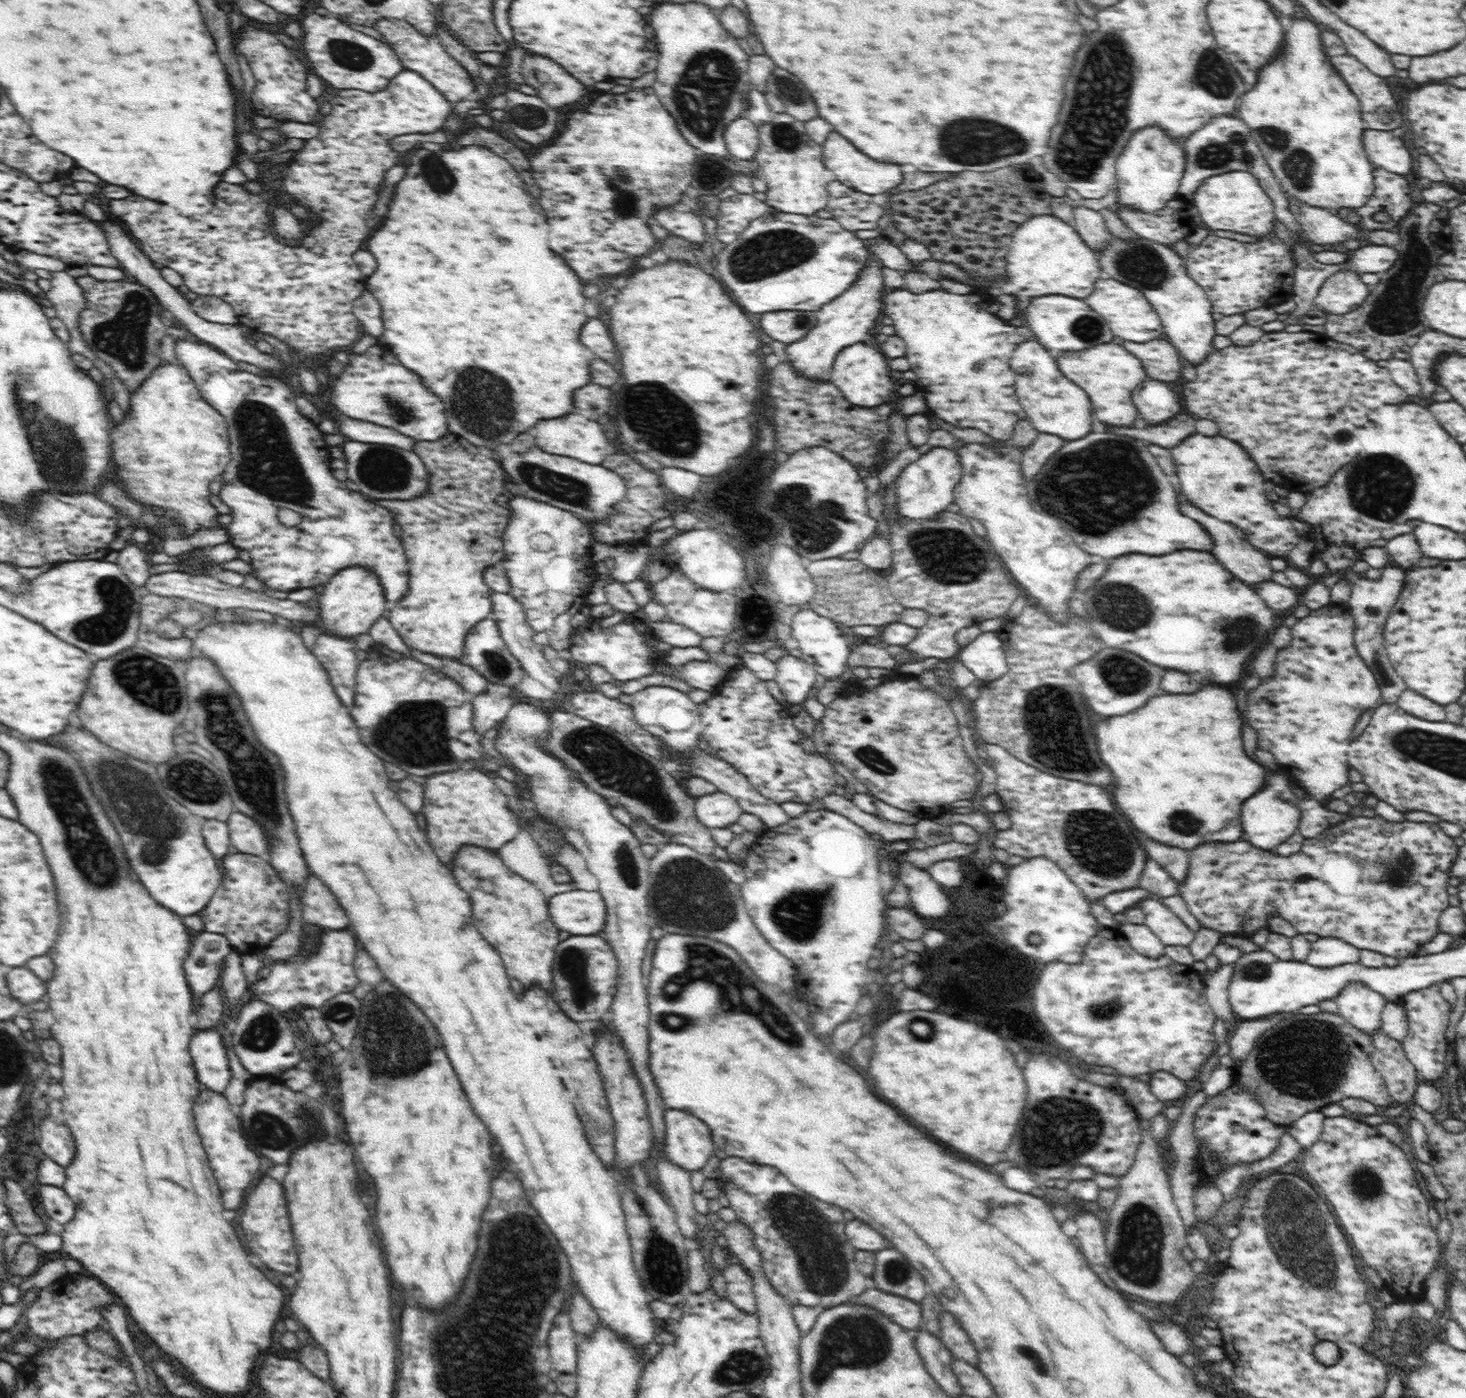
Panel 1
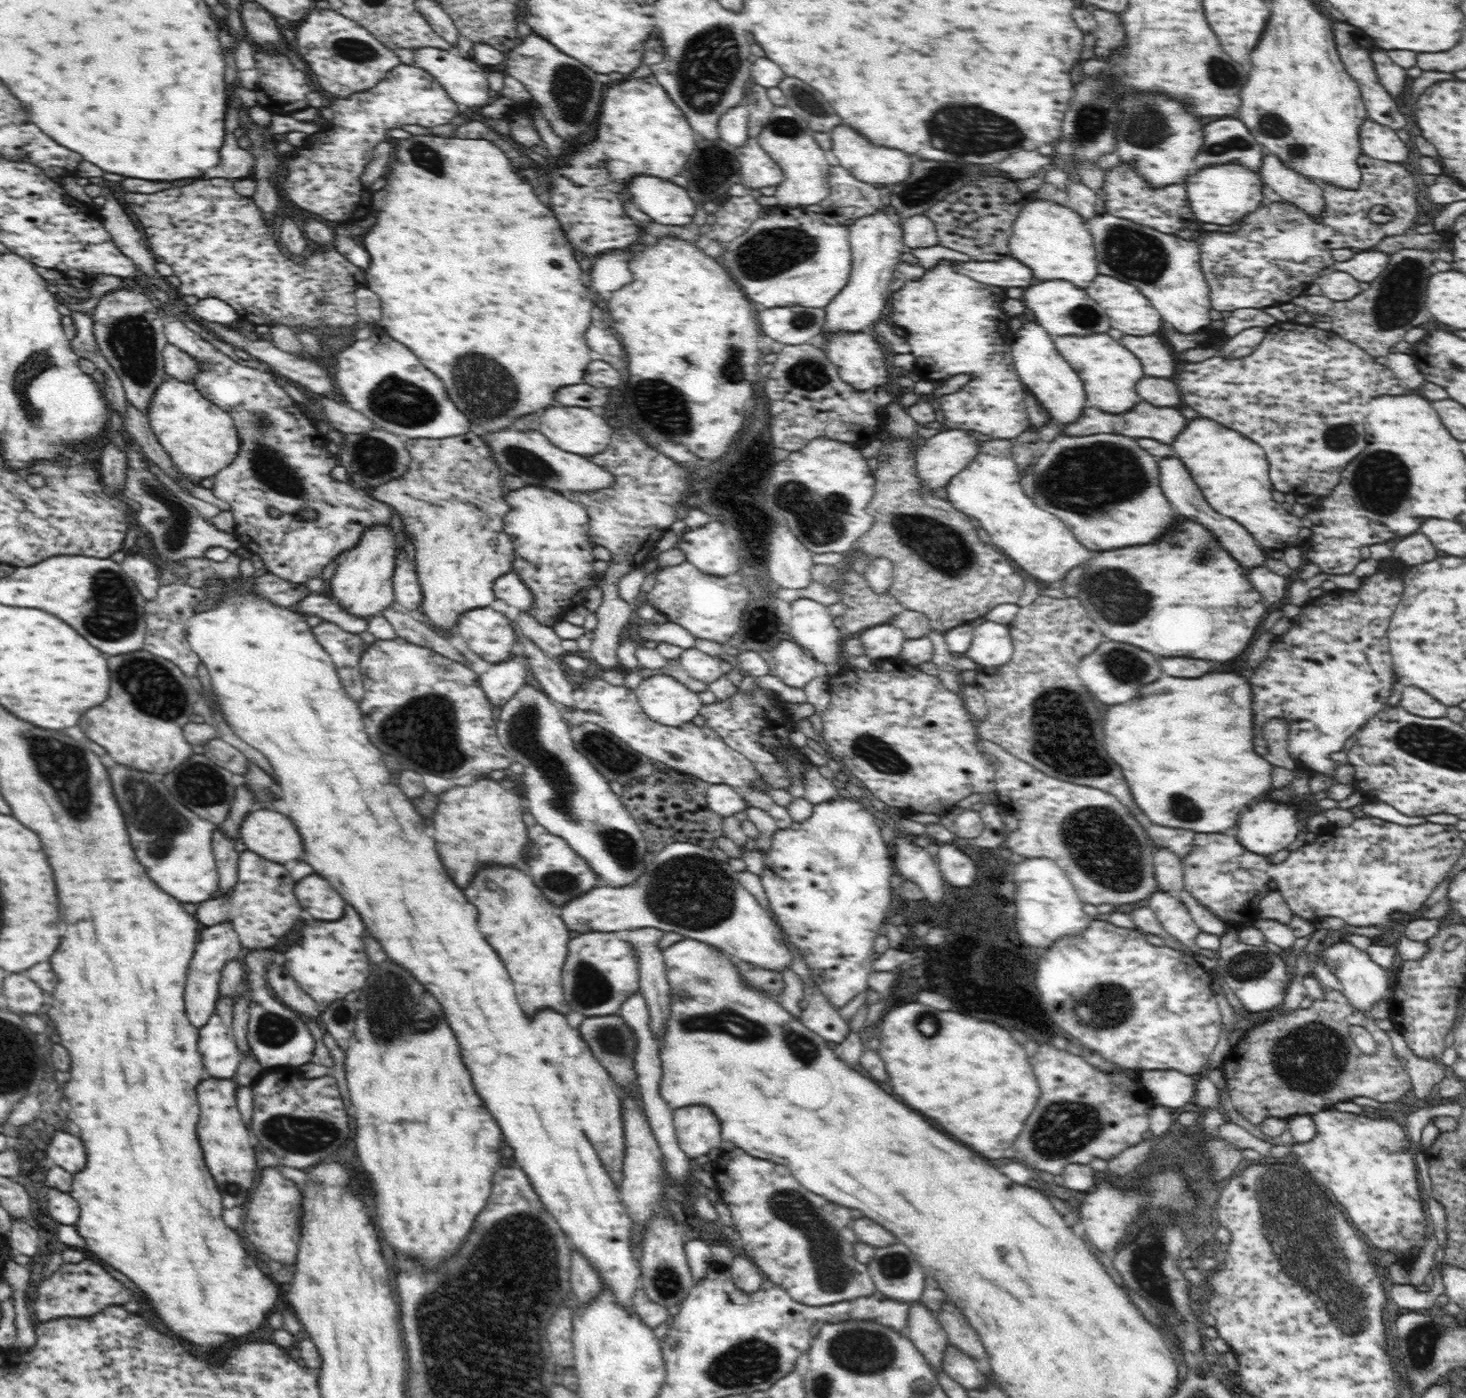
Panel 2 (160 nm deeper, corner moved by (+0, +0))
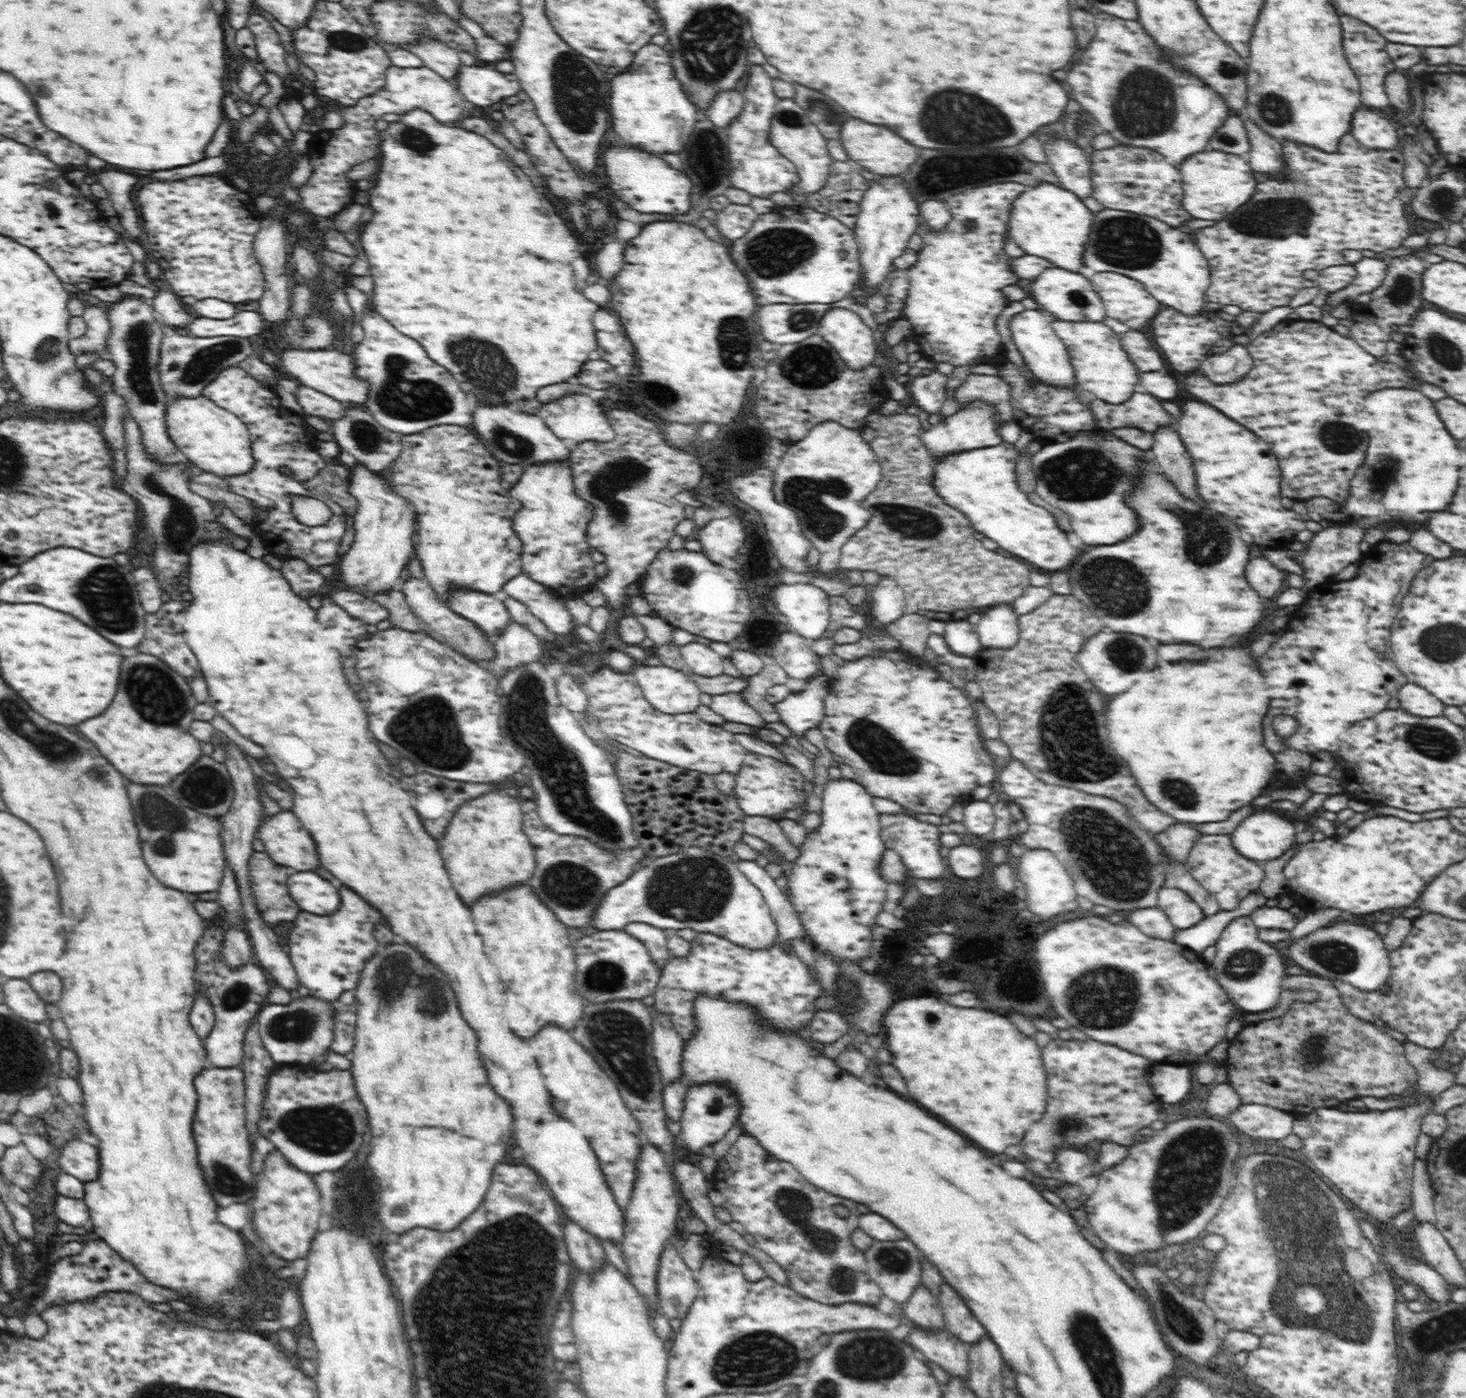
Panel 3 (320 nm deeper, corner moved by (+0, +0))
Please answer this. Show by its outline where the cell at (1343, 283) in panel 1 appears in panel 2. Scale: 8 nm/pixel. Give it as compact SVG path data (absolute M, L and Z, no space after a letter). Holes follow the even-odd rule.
M1340 270L1325 271L1316 280L1322 295L1334 301L1351 299L1360 289L1360 281L1347 272Z

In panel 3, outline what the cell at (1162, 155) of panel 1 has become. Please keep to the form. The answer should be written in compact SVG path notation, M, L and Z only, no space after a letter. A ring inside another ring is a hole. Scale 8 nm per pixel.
M1099 13L1095 16L1095 22L1096 36L1080 56L1080 62L1068 72L1070 98L1079 102L1083 110L1094 118L1098 130L1110 134L1118 141L1118 145L1152 148L1174 164L1180 164L1188 154L1204 150L1224 120L1232 116L1232 110L1226 106L1222 95L1202 84L1196 76L1176 70L1166 60L1162 48L1137 20L1124 20L1108 13Z

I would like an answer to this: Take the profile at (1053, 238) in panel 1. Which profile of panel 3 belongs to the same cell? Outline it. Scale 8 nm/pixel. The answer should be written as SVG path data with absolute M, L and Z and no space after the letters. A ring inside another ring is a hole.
M1041 181L1014 200L1009 212L1009 235L1025 253L1048 259L1054 268L1080 274L1086 271L1083 252L1092 223L1092 212L1076 194Z

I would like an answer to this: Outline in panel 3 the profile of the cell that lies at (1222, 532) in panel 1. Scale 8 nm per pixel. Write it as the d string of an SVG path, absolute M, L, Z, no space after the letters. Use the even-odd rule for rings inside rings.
M1173 425L1158 427L1153 432L1154 442L1149 454L1156 466L1162 468L1162 472L1174 480L1180 492L1192 500L1200 500L1196 494L1196 480L1192 470L1192 458L1188 456L1188 449L1184 441L1180 440L1178 431Z

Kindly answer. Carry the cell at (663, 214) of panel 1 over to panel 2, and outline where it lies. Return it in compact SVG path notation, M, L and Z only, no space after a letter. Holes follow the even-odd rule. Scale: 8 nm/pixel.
M636 175L628 181L626 190L632 196L632 200L638 204L637 209L648 214L652 218L652 222L684 226L684 224L690 224L694 214L696 214L696 206L690 199L689 192L670 180L650 175Z

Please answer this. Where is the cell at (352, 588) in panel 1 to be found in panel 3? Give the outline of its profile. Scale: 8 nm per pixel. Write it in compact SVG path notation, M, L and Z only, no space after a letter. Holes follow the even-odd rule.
M356 462L355 466L350 468L349 493L357 500L358 506L354 515L354 540L350 549L343 554L340 559L341 578L347 584L366 590L366 592L377 593L399 587L400 574L408 566L410 559L415 556L415 545L412 536L415 536L416 511L408 499L398 495L390 489L388 483L388 474L374 473L362 463Z

